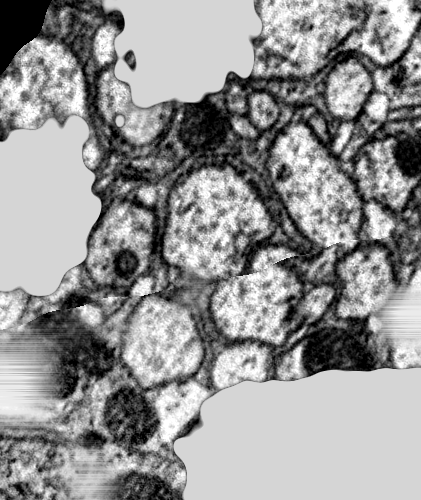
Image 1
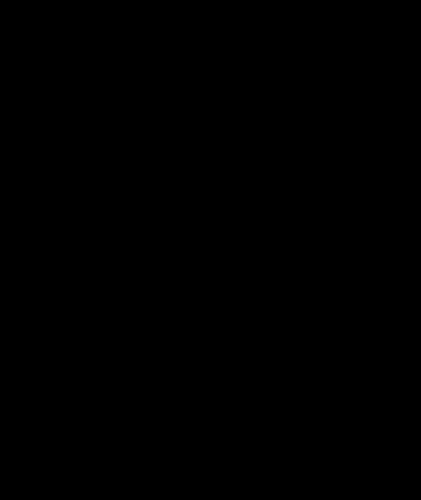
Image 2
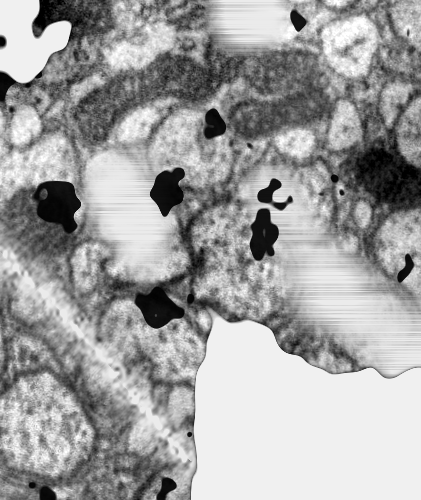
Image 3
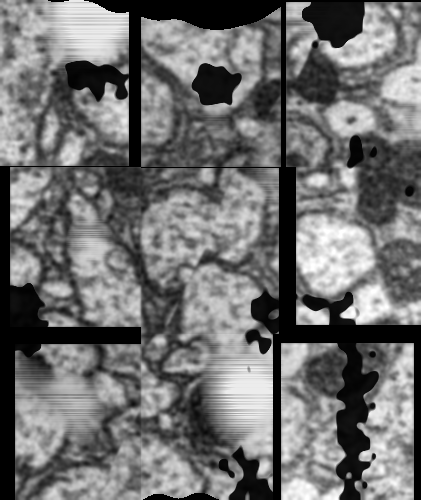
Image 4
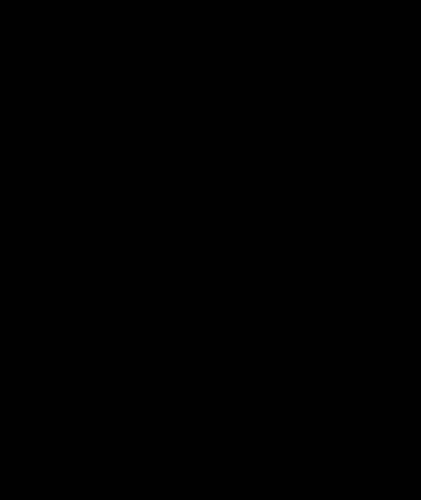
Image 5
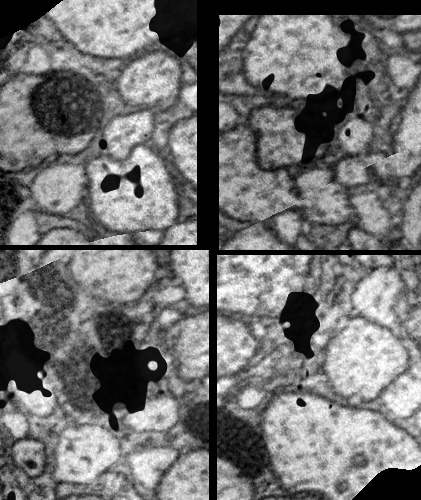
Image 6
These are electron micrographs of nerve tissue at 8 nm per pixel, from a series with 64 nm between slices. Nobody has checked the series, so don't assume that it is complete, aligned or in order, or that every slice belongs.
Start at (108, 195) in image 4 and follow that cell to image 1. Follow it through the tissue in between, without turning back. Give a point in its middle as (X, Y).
(244, 128)

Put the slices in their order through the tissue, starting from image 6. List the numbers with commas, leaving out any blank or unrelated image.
6, 3, 4, 1

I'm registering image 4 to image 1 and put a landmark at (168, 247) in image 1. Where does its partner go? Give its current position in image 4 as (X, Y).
(251, 187)

